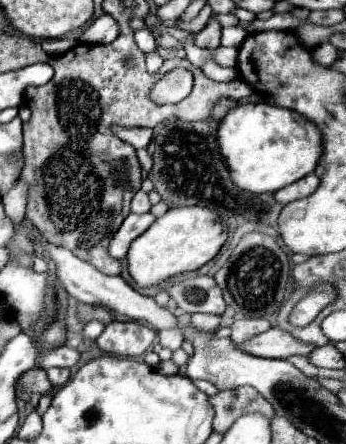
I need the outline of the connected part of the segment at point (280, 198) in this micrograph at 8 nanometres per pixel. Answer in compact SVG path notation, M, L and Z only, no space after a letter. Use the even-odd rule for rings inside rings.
M307 174L307 176L301 178L299 182L293 182L293 184L285 186L285 188L277 190L277 192L275 192L275 198L277 198L277 202L281 202L281 204L289 204L289 202L293 202L293 200L299 200L299 198L305 198L305 196L313 194L313 192L317 190L317 186L319 186L317 174Z

